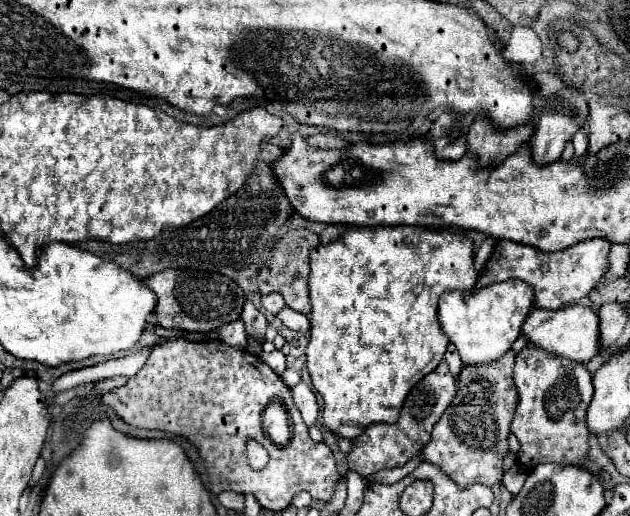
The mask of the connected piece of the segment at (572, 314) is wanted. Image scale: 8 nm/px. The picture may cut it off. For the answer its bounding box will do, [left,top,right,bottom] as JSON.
[523,304,597,362]

